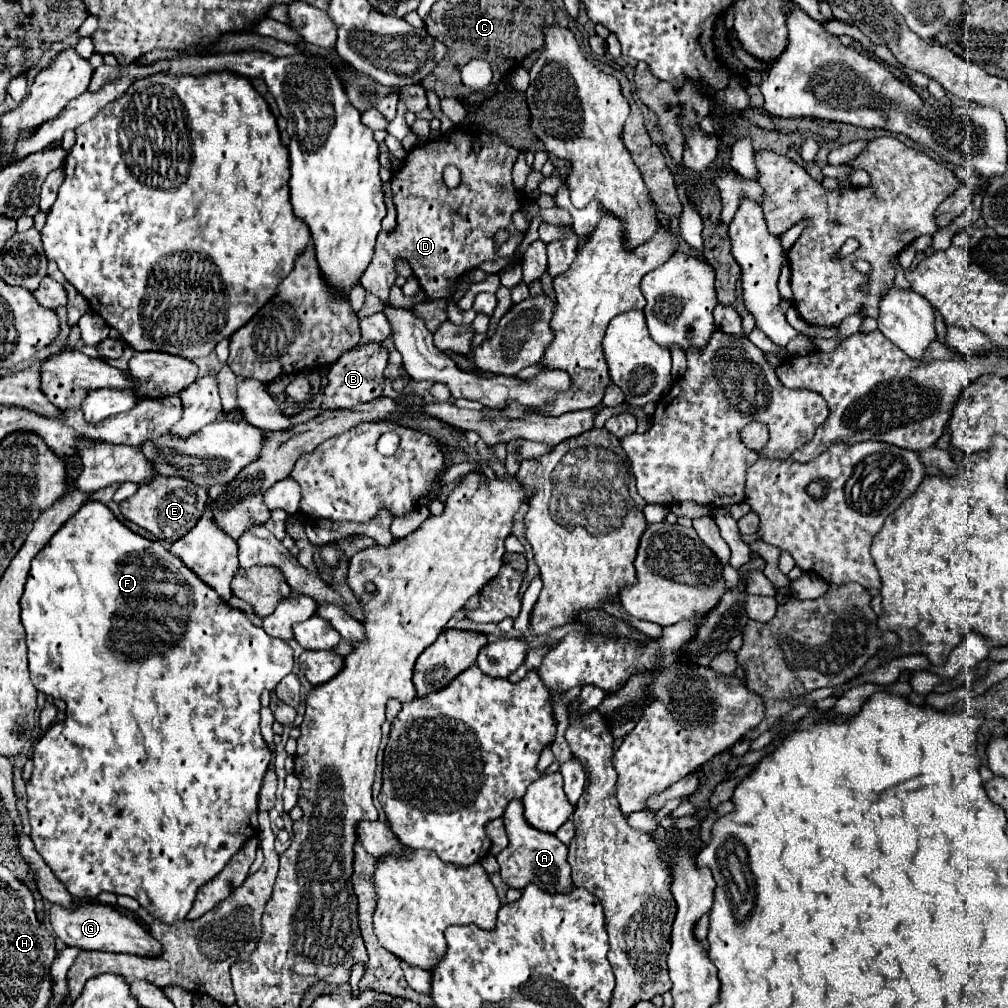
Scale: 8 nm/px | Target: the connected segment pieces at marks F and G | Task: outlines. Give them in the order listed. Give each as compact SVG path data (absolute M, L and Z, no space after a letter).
M88 502L84 504L84 508L80 508L80 512L76 512L76 516L72 516L52 538L50 542L42 548L42 552L32 560L32 568L30 568L30 576L28 576L28 582L26 582L26 588L24 588L24 594L22 594L22 624L26 628L26 646L28 646L28 668L30 668L30 680L32 684L36 686L36 690L44 692L44 694L50 694L52 698L62 698L66 702L66 718L64 722L56 722L52 724L46 734L36 742L34 746L34 756L32 756L32 762L34 762L34 770L32 770L32 776L30 780L26 782L26 792L28 792L28 818L30 818L30 826L32 826L32 832L30 832L30 838L38 850L38 854L44 858L44 862L50 866L50 870L54 872L54 876L66 886L66 890L76 896L76 898L96 898L100 892L112 892L112 894L124 894L124 896L130 896L134 900L140 902L142 908L146 908L154 918L166 922L166 924L172 924L172 922L178 922L178 920L184 920L186 914L190 912L192 904L194 904L194 898L196 898L196 892L200 886L204 886L206 882L210 882L216 874L220 874L224 870L224 866L230 862L230 858L244 846L246 840L250 840L252 836L258 836L258 792L260 792L260 786L262 786L262 778L268 770L268 764L270 764L270 750L260 734L260 694L262 690L274 690L276 684L292 672L292 664L294 664L294 656L292 656L292 648L280 640L280 638L272 638L268 636L262 628L256 628L250 624L250 620L246 618L246 614L242 610L236 610L236 608L230 608L224 600L220 600L220 596L216 596L216 592L212 592L212 588L208 588L206 584L202 584L202 580L190 572L188 568L184 568L184 564L180 564L180 560L176 556L172 556L164 544L160 540L146 540L138 534L134 534L132 530L128 530L124 524L120 524L114 514L100 502Z
M82 904L72 910L64 910L60 906L50 908L50 924L54 934L66 944L76 946L80 950L104 950L104 952L120 952L120 954L136 954L136 956L160 956L162 946L152 934L136 920L118 912L112 906L104 904Z

